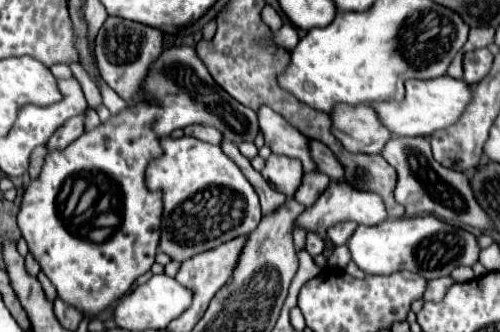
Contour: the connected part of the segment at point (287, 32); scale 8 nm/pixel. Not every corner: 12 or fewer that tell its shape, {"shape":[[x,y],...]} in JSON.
{"shape":[[291,24],[275,32],[273,42],[291,52],[299,36]]}

